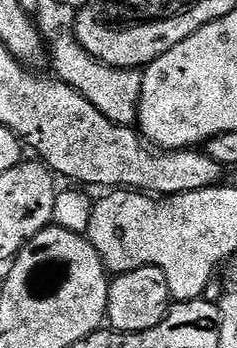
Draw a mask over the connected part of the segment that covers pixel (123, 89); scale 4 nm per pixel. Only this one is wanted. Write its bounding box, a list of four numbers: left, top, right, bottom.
[49,34,143,127]

